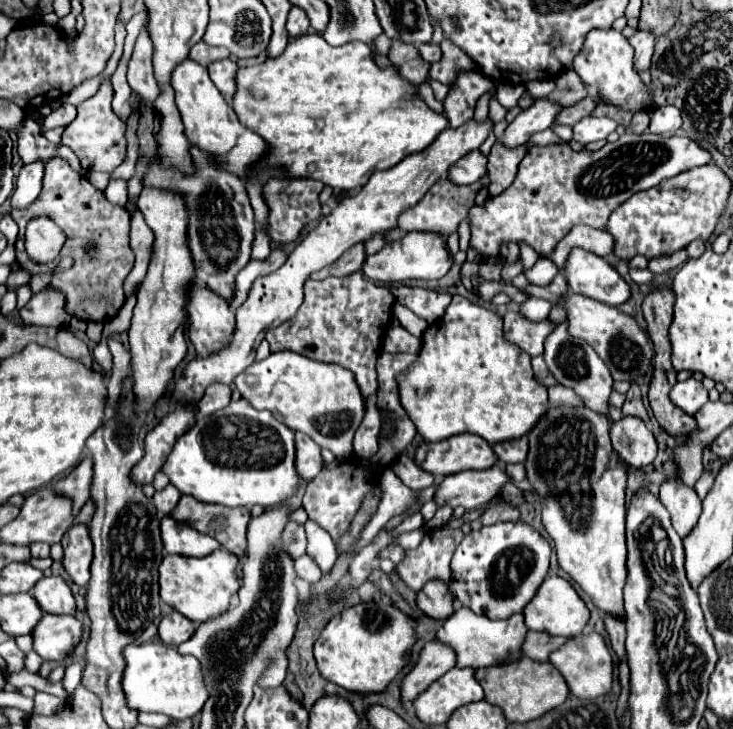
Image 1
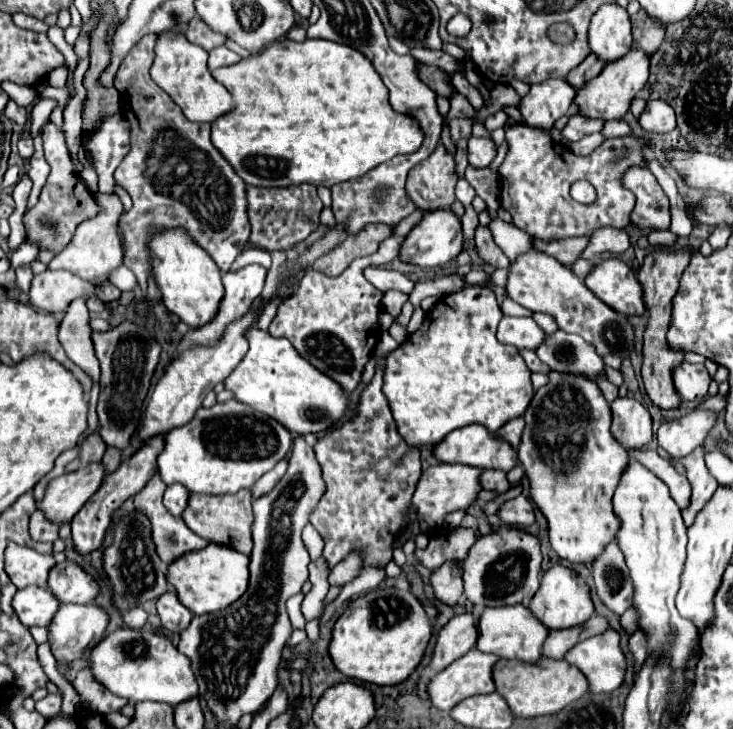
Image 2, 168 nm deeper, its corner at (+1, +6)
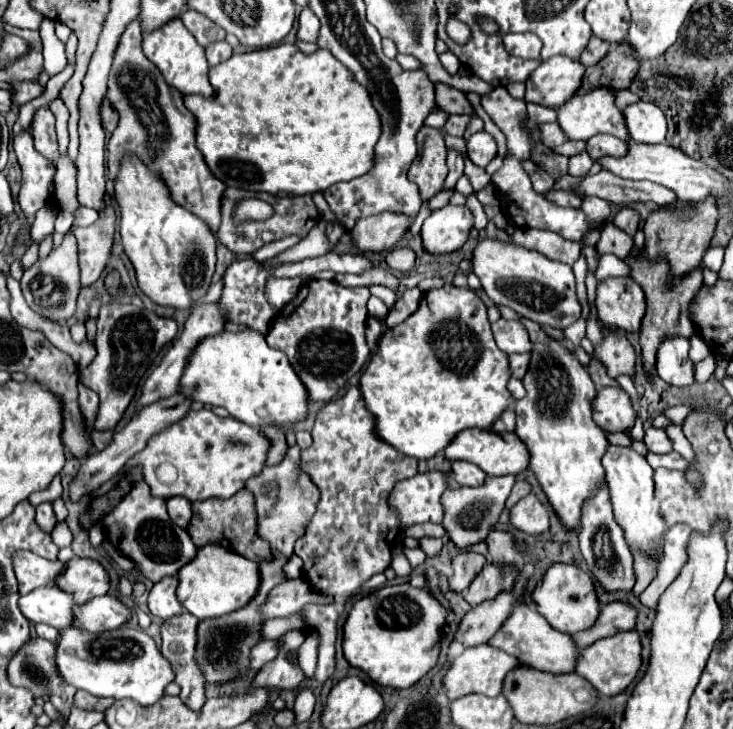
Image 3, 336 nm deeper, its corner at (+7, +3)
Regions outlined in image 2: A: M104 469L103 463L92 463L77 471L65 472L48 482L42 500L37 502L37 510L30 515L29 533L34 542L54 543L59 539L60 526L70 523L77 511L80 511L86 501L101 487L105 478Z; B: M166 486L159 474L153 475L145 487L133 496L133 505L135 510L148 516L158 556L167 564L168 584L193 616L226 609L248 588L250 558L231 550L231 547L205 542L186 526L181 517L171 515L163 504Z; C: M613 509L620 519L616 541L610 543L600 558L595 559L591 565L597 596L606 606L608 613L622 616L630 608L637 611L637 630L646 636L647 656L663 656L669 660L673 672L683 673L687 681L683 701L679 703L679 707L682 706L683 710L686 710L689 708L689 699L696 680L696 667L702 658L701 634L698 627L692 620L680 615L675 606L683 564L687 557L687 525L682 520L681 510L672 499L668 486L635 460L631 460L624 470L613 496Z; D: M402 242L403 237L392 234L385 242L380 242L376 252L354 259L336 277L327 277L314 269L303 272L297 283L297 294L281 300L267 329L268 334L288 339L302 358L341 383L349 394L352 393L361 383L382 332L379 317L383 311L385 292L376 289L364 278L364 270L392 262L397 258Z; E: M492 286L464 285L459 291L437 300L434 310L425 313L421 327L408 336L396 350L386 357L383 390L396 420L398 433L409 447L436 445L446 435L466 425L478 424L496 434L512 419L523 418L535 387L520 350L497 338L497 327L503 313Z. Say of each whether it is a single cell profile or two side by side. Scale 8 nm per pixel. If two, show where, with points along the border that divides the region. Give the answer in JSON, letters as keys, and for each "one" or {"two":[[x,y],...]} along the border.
{"A":{"two":[[37,510],[46,521],[52,522],[59,527]]},"B":{"two":[[207,542],[199,548],[188,550],[167,564]]},"C":{"two":[[616,540],[632,583],[633,607]]},"D":"one","E":"one"}

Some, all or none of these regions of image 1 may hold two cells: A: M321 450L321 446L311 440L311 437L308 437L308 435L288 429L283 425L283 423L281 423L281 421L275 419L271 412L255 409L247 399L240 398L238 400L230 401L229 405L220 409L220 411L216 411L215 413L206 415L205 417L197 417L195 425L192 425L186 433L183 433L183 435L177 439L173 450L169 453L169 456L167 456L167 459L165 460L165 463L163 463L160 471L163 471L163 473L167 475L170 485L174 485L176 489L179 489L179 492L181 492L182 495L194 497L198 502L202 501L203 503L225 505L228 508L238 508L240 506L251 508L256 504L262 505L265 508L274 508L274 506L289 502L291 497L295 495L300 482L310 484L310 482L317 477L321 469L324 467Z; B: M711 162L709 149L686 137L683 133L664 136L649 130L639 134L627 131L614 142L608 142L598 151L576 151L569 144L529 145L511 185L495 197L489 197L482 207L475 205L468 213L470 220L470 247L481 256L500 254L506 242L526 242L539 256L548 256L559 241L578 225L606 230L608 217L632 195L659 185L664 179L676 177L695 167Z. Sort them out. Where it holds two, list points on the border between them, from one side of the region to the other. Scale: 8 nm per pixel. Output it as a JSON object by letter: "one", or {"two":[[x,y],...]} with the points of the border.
{"A":{"two":[[294,432],[294,468],[301,481]]},"B":"one"}

